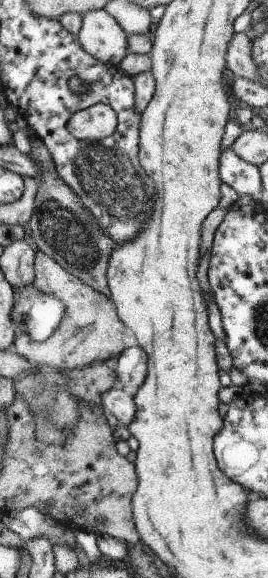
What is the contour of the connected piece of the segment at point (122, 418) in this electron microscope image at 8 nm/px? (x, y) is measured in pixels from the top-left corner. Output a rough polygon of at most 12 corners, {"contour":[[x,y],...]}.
{"contour":[[114,387],[100,395],[104,414],[118,421],[118,439],[136,413],[132,398]]}

